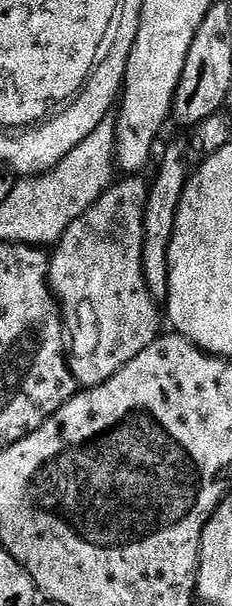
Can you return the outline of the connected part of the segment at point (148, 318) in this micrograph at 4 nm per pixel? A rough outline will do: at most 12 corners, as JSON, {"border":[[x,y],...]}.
{"border":[[149,182],[108,186],[52,247],[81,388],[163,330],[143,276]]}

